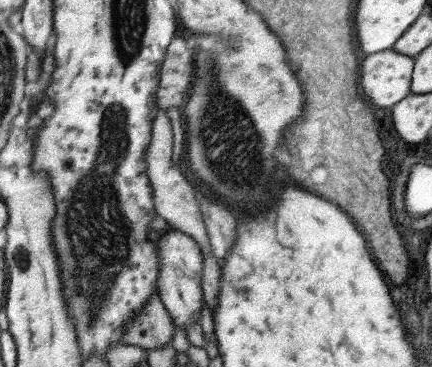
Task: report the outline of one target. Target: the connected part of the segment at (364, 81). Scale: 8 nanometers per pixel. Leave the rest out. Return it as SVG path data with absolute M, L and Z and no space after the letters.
M388 48L360 62L359 85L372 104L386 108L410 94L413 59Z

